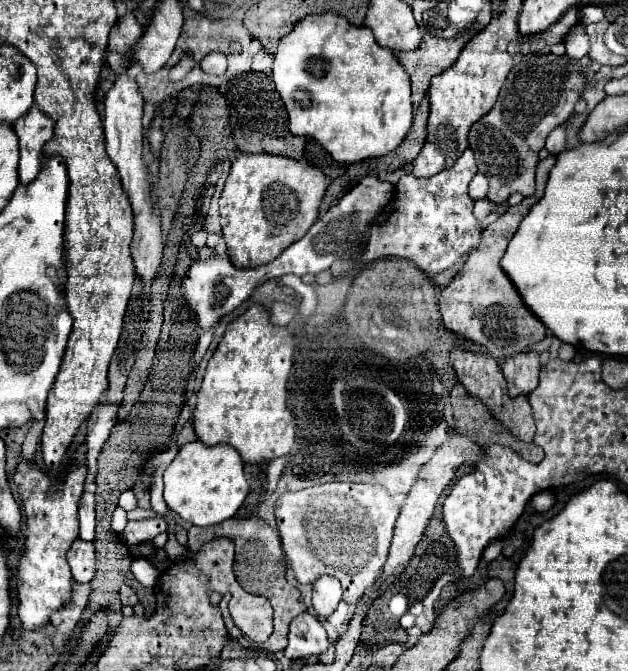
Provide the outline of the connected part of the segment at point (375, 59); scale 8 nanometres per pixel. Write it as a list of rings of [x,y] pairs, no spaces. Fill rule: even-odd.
[[[326,12],[324,16],[306,16],[306,20],[298,20],[298,24],[294,24],[292,32],[286,34],[280,44],[278,50],[274,54],[274,70],[272,70],[272,80],[276,84],[276,90],[280,94],[280,98],[286,104],[288,110],[288,126],[290,132],[296,136],[310,136],[314,140],[318,140],[336,162],[360,162],[366,158],[374,158],[374,156],[384,156],[392,150],[398,148],[398,144],[404,140],[406,132],[412,126],[412,100],[410,100],[410,78],[406,76],[406,70],[402,68],[402,64],[398,64],[396,56],[392,50],[382,48],[380,44],[376,44],[374,34],[370,32],[370,28],[366,26],[350,26],[350,22],[344,16]]]

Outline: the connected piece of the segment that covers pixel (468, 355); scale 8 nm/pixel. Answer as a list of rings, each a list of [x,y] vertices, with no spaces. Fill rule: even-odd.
[[[454,348],[454,352],[450,354],[452,366],[458,374],[458,380],[466,386],[466,390],[476,396],[478,400],[482,400],[486,406],[490,406],[494,410],[494,416],[504,422],[506,428],[510,428],[510,432],[514,432],[520,440],[524,442],[532,442],[536,426],[534,426],[534,418],[532,418],[532,408],[528,402],[528,396],[518,396],[518,398],[510,398],[508,396],[508,384],[506,378],[502,376],[502,368],[498,364],[498,360],[494,360],[492,356],[486,354],[474,354],[466,348]]]

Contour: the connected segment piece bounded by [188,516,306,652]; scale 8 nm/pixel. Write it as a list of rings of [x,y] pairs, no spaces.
[[[248,516],[248,518],[230,518],[222,524],[214,524],[210,528],[190,528],[188,530],[188,548],[192,550],[200,550],[202,544],[206,544],[208,540],[216,538],[216,536],[228,536],[234,540],[236,544],[236,560],[234,560],[234,574],[236,580],[240,582],[240,586],[250,592],[250,594],[258,594],[258,596],[266,596],[272,602],[274,608],[274,632],[272,636],[258,644],[260,650],[270,650],[270,652],[282,652],[286,648],[286,636],[288,636],[288,626],[290,620],[298,614],[302,614],[306,610],[306,604],[300,602],[300,590],[290,586],[286,580],[286,556],[282,552],[282,542],[278,532],[262,518],[258,516]]]

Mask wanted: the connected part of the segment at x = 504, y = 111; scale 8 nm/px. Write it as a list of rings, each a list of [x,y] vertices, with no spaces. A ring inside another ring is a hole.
[[[544,54],[510,70],[494,108],[474,122],[468,132],[478,170],[490,180],[488,200],[506,202],[514,192],[522,196],[532,196],[536,192],[534,172],[540,150],[548,134],[574,114],[574,106],[584,96],[586,84],[582,70],[568,56]]]

